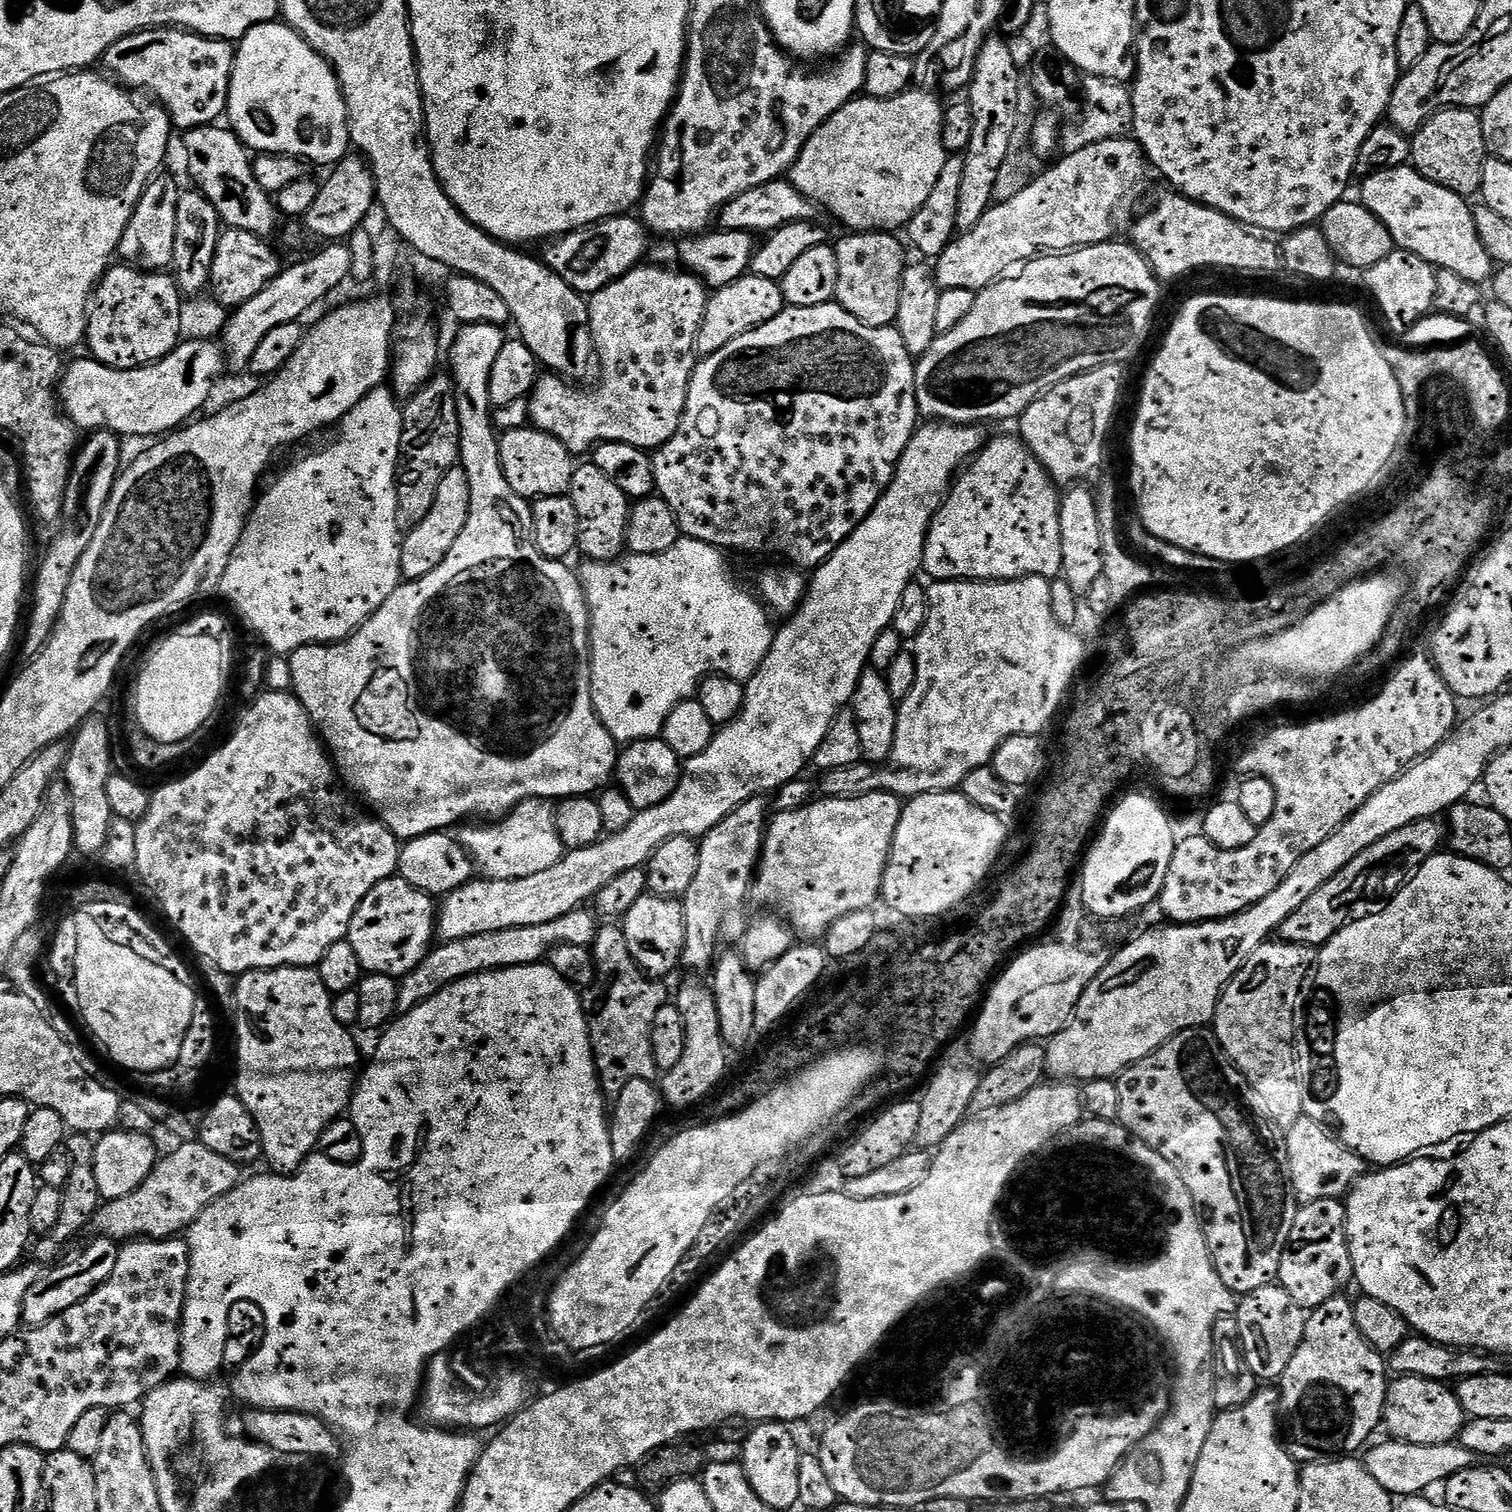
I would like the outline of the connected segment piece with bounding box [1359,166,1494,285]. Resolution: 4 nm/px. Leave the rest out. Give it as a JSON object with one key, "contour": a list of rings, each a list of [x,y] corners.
{"contour":[[[1411,166],[1365,176],[1361,184],[1359,199],[1390,230],[1397,249],[1418,254],[1435,269],[1454,270],[1454,274],[1462,274],[1475,284],[1491,281],[1494,265],[1482,238],[1478,238],[1473,209],[1465,197],[1428,181]]]}

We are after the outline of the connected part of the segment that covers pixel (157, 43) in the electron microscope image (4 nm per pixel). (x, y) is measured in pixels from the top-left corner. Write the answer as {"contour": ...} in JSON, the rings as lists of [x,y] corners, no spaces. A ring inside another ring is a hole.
{"contour":[[[147,28],[145,32],[139,32],[133,36],[127,36],[122,38],[114,46],[110,46],[110,50],[104,54],[102,61],[103,67],[109,68],[107,71],[111,73],[113,77],[121,85],[127,86],[129,89],[137,90],[136,88],[145,88],[149,92],[149,97],[155,98],[166,109],[168,115],[172,117],[173,125],[177,129],[187,130],[190,128],[207,128],[215,125],[216,120],[225,115],[228,110],[228,95],[230,94],[230,86],[232,85],[232,71],[234,70],[234,62],[236,61],[236,48],[233,47],[229,41],[226,40],[215,40],[212,36],[200,36],[196,32],[186,32],[183,28]]]}

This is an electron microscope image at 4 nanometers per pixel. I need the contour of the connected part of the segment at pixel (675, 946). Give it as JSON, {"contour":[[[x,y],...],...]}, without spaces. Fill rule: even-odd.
{"contour":[[[645,894],[630,906],[630,910],[622,918],[622,927],[630,952],[636,965],[653,978],[665,978],[677,967],[681,967],[684,959],[684,943],[686,942],[686,918],[684,905],[679,899],[671,896],[654,896]]]}

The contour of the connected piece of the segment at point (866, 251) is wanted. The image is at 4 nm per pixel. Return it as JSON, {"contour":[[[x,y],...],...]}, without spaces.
{"contour":[[[885,230],[882,232],[856,232],[855,234],[844,234],[848,236],[844,236],[841,238],[840,241],[835,241],[834,247],[836,249],[836,253],[838,254],[838,290],[836,291],[836,298],[835,298],[835,303],[839,304],[840,307],[845,308],[847,312],[850,314],[854,314],[854,318],[858,318],[858,322],[862,322],[866,326],[874,326],[875,328],[887,328],[889,326],[895,325],[896,322],[896,315],[898,314],[898,298],[900,297],[900,291],[902,290],[902,278],[904,277],[904,269],[906,267],[906,259],[904,260],[904,248],[905,245],[902,243],[900,245],[900,240],[898,237],[899,235],[893,234],[891,231]]]}

